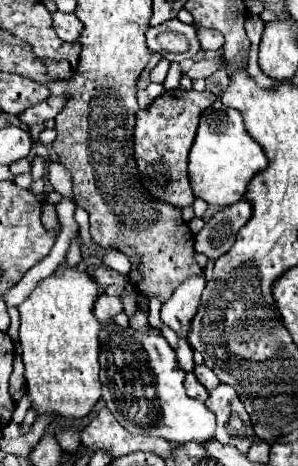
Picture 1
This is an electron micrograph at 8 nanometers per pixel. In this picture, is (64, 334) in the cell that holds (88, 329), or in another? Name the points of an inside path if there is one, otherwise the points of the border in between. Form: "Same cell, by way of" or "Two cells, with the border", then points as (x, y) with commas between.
Same cell, by way of (78, 336)

